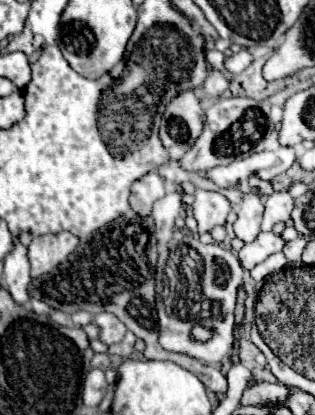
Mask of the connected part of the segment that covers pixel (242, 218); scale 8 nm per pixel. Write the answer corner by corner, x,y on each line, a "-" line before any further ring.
250,188
242,196
242,204
238,206
238,220
234,222
234,232
240,240
252,242
260,232
264,212
264,198
258,188

